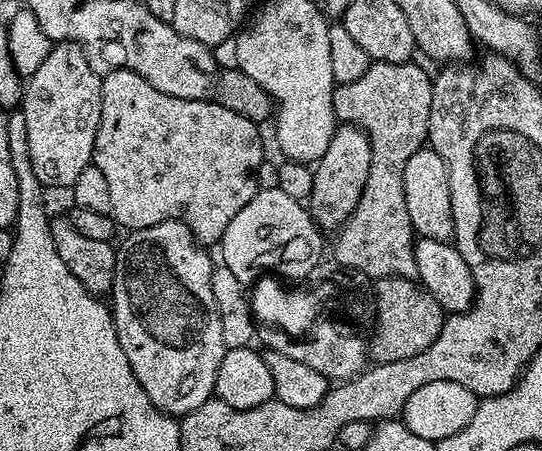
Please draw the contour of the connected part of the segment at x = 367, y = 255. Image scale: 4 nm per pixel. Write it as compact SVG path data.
M417 61L401 62L400 64L388 64L387 62L371 62L368 72L364 72L364 76L360 76L360 80L352 80L352 84L344 84L343 86L335 85L334 95L332 96L332 104L334 105L334 116L339 123L353 124L359 130L365 130L366 135L370 138L370 147L372 148L372 168L368 172L368 184L364 184L364 192L360 196L360 200L356 204L356 208L352 212L352 216L337 231L338 239L334 242L333 261L339 262L341 266L349 266L351 270L359 275L367 274L370 280L380 278L409 278L417 279L418 269L416 268L416 260L414 259L414 244L416 235L412 220L408 220L408 204L404 204L404 164L408 164L408 160L412 160L412 156L417 150L423 149L428 142L428 120L432 112L432 88L434 87L431 75L426 75L426 70L422 66L417 66Z

